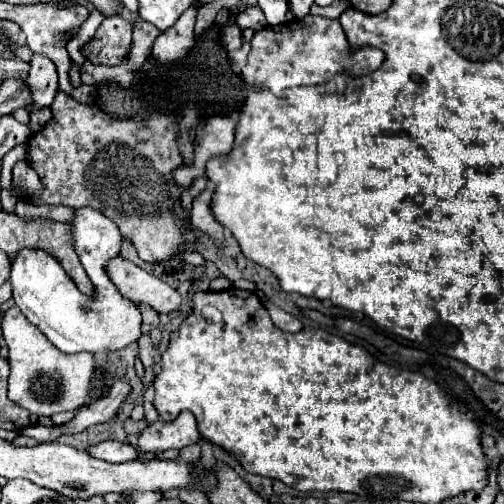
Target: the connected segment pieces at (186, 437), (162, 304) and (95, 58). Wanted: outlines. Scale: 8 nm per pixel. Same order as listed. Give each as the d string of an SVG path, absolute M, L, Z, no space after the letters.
M183 412L177 420L169 424L149 424L139 436L139 450L141 452L161 452L161 450L181 450L189 444L199 442L199 430L195 416L191 412Z
M115 256L105 266L107 276L111 276L111 282L117 286L117 290L123 294L123 298L139 304L145 302L155 312L175 312L181 304L181 296L175 288L167 286L157 276L141 270L133 262Z
M123 16L107 18L91 42L83 46L85 58L95 64L119 64L131 48L131 24Z

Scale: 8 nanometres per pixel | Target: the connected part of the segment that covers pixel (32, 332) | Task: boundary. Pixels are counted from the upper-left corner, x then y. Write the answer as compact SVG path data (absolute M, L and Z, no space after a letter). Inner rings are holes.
M11 306L3 314L1 328L3 328L3 338L7 342L7 348L9 348L9 358L7 358L9 366L11 366L9 398L15 404L23 406L25 410L29 410L31 414L37 414L37 416L53 416L57 412L75 410L75 408L89 402L91 374L93 374L93 370L97 366L91 352L79 352L79 354L63 354L63 352L59 352L59 348L55 348L43 336L43 332L39 332L39 328L35 328L35 324L25 320L23 312L19 312L17 306ZM41 376L49 376L59 384L57 392L51 398L39 398L39 394L33 390L33 384Z

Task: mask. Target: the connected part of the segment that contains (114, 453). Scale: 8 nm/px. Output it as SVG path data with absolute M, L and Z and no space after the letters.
M105 440L105 442L99 442L95 446L87 446L85 450L89 456L95 456L99 460L105 460L105 462L125 462L125 460L135 460L137 458L137 450L131 448L129 444L123 444L123 442L117 442L117 440Z

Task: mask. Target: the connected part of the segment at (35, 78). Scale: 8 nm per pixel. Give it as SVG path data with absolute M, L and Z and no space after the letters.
M35 54L31 60L31 70L25 80L27 88L31 88L31 104L27 104L27 112L37 112L45 106L49 106L57 94L57 68L55 64L45 58Z

